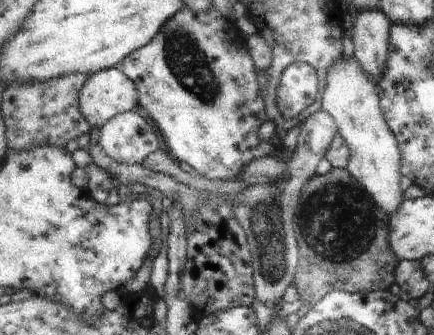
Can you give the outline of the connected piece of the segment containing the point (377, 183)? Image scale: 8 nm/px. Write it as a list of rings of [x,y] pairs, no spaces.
[[[355,57],[340,59],[328,70],[323,94],[323,110],[335,120],[339,133],[349,143],[351,157],[347,171],[365,188],[390,218],[394,217],[406,200],[402,189],[402,154],[398,140],[386,121],[381,106],[381,89]]]

